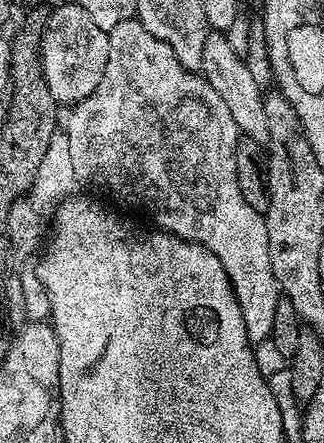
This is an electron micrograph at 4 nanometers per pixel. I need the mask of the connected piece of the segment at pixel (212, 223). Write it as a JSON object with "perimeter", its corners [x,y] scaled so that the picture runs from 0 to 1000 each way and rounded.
{"perimeter":[[[414,38],[367,47],[367,56],[355,56],[336,70],[330,156],[318,156],[318,183],[306,183],[306,192],[293,192],[293,201],[269,219],[256,219],[256,228],[222,235],[216,251],[225,253],[213,260],[213,280],[198,280],[194,293],[219,327],[219,375],[231,379],[241,415],[262,420],[265,413],[275,422],[302,422],[306,429],[352,440],[367,456],[389,458],[392,465],[426,467],[429,474],[451,476],[485,501],[475,506],[494,519],[522,521],[531,530],[546,530],[556,540],[577,540],[590,549],[627,553],[651,571],[664,571],[664,580],[676,580],[676,589],[713,634],[725,670],[738,679],[738,698],[750,707],[750,734],[762,743],[769,772],[784,779],[802,779],[815,765],[821,772],[843,754],[849,688],[873,668],[855,646],[849,616],[836,607],[836,571],[824,562],[824,508],[815,483],[775,472],[775,463],[762,463],[762,454],[750,454],[750,433],[738,427],[738,409],[725,391],[725,336],[738,298],[725,282],[725,264],[713,264],[713,255],[701,246],[701,228],[688,228],[688,219],[676,219],[676,210],[664,210],[664,201],[651,201],[651,192],[633,181],[630,169],[574,156],[546,135],[540,120],[528,120],[522,104],[503,93],[491,93],[491,84],[466,84],[466,74],[454,74],[454,65],[441,65],[441,56]]]}

